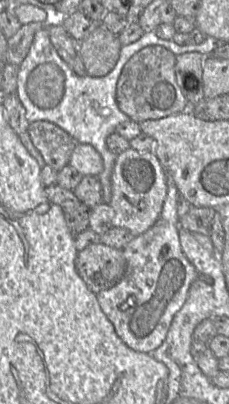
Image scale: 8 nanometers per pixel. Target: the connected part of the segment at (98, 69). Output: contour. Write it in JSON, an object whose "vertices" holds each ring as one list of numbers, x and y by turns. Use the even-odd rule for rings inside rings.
{"vertices":[[98,24,95,30,78,43,87,76,103,77,116,65,122,45,118,35]]}

